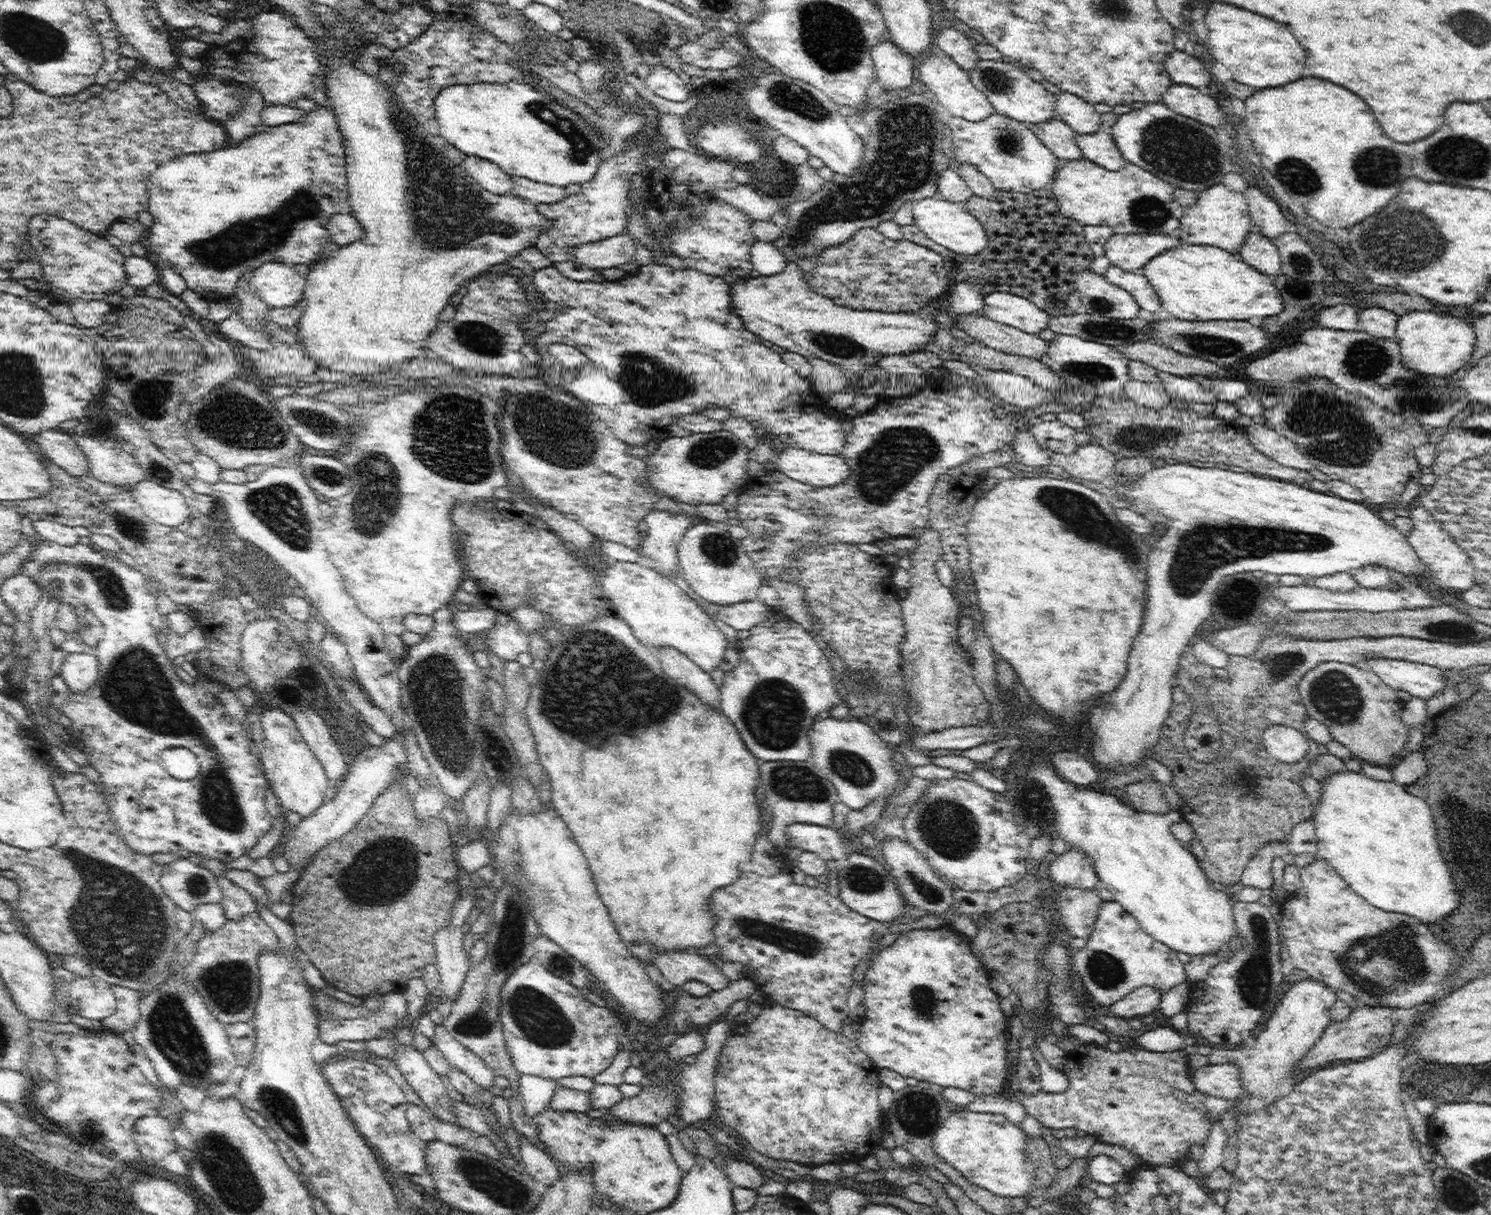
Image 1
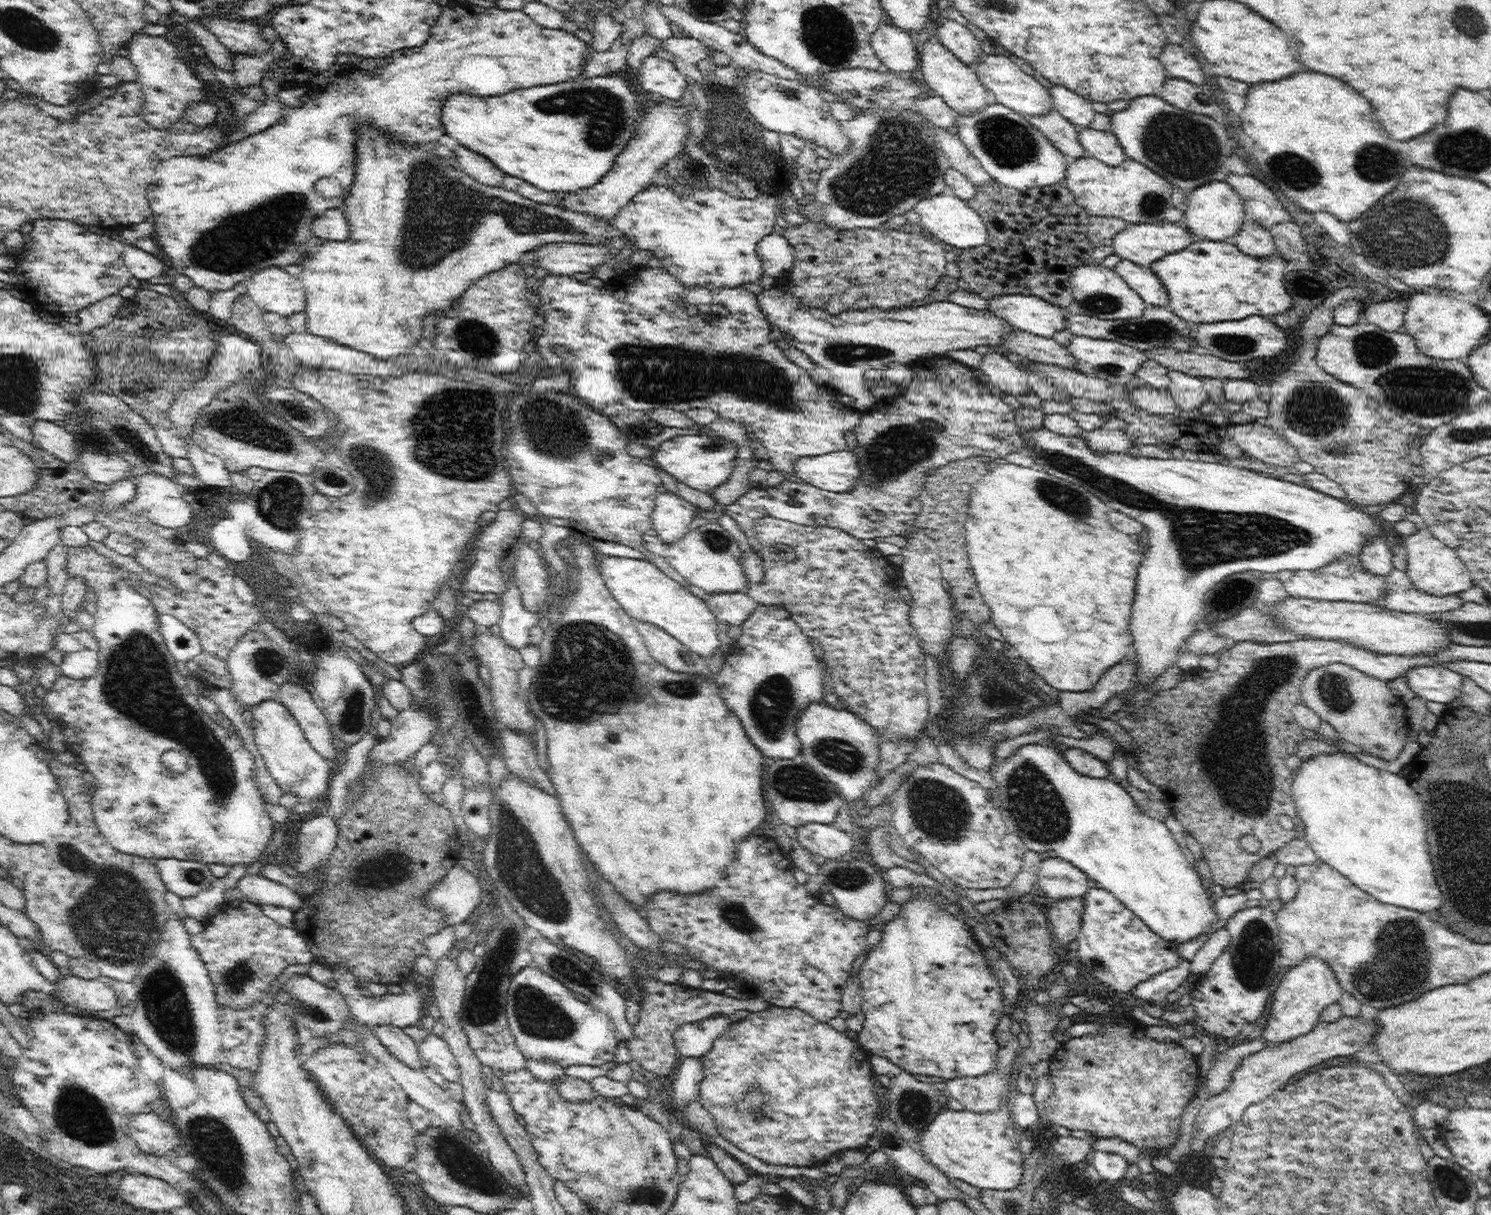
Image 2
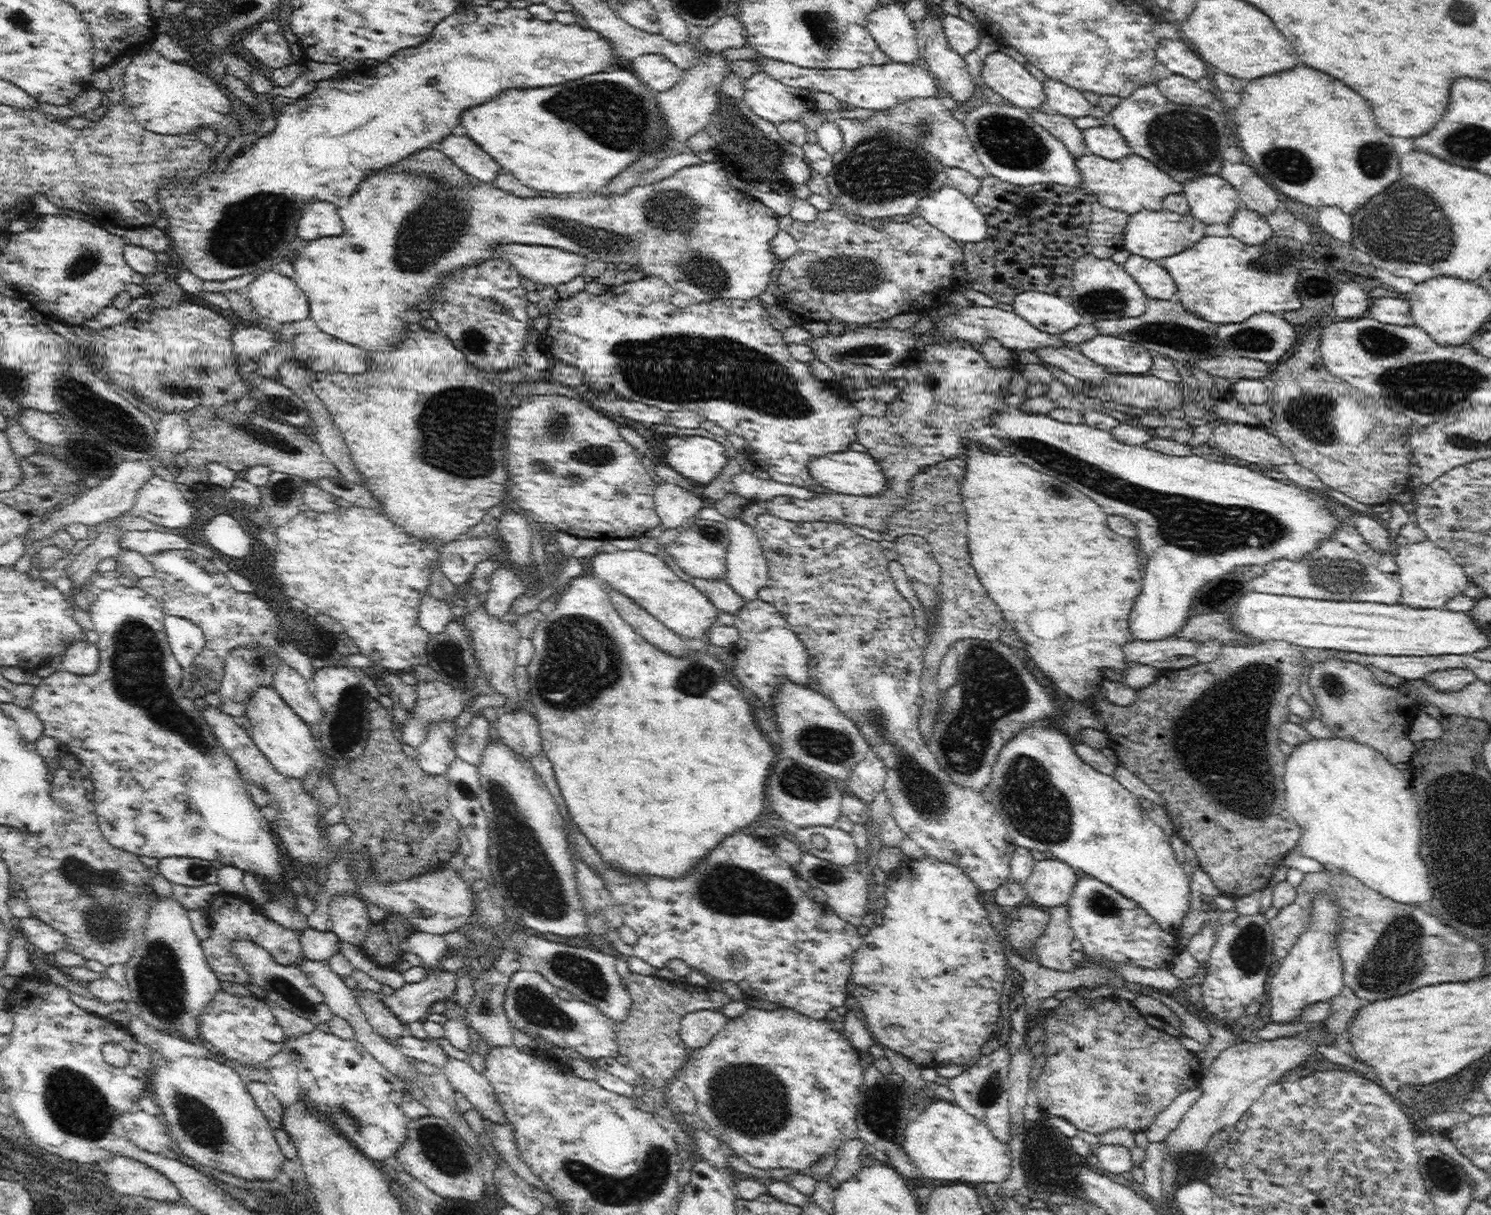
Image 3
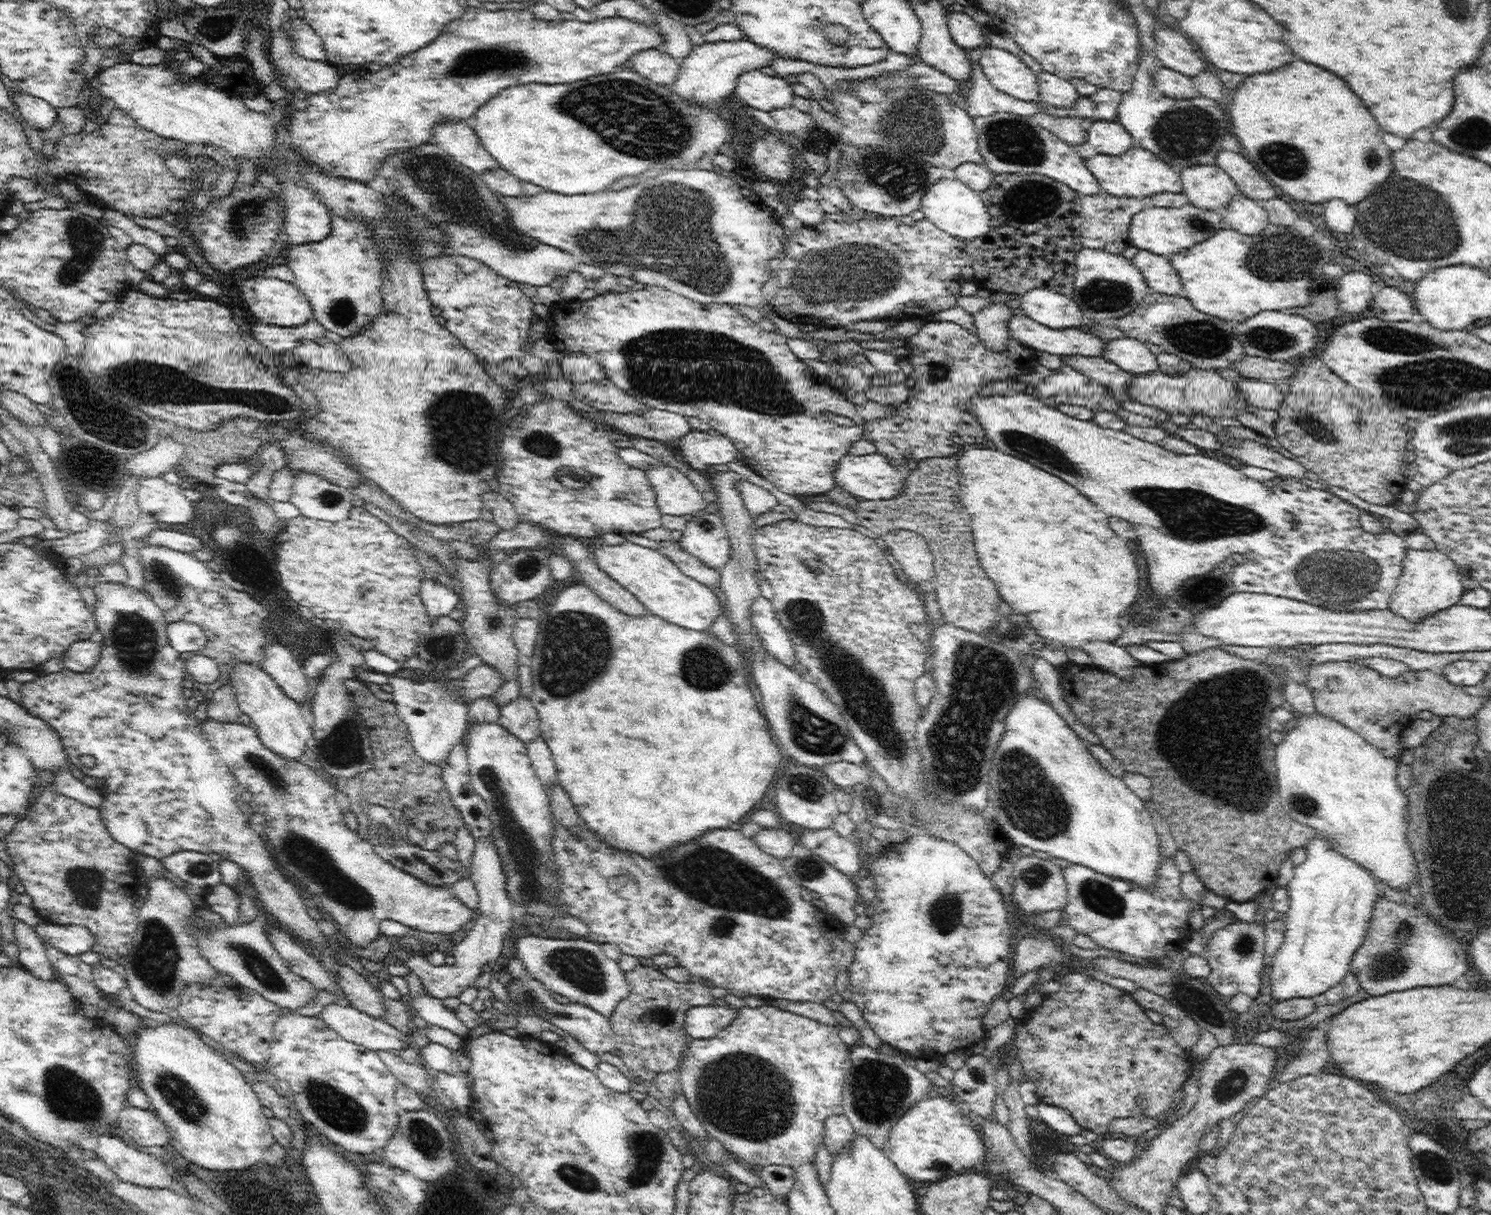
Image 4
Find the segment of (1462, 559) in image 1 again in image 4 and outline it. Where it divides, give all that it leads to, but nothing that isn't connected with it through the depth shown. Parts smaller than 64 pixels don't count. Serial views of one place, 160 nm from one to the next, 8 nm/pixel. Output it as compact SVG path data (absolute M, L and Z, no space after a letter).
M1406 548L1399 585L1391 596L1389 608L1410 620L1418 620L1454 606L1465 591L1462 574L1447 554L1436 548Z

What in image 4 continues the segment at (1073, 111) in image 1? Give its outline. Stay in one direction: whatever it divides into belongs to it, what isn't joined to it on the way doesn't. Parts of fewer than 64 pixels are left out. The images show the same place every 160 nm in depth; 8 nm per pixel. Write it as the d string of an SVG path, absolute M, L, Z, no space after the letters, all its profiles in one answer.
M1041 72L1039 75L1039 100L1057 109L1075 109L1079 97L1077 88L1071 81L1064 80L1055 74Z

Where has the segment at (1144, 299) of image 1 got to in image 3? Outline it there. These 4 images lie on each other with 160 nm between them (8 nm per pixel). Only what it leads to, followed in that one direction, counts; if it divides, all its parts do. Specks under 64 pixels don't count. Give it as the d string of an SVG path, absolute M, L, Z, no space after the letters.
M1130 255L1123 264L1128 276L1142 289L1146 300L1170 301L1174 299L1176 283L1157 261Z

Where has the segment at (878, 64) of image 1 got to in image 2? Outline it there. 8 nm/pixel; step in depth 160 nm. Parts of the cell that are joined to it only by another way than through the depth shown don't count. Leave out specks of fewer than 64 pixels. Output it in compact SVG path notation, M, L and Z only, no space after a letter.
M883 22L871 38L871 48L880 59L881 69L905 79L919 64L918 52L912 38L904 31Z

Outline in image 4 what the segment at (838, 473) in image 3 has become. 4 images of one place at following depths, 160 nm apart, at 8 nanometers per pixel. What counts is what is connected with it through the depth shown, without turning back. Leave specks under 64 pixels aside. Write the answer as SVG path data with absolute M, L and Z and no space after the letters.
M877 453L842 456L832 468L832 477L836 487L866 500L892 498L904 486L904 475Z

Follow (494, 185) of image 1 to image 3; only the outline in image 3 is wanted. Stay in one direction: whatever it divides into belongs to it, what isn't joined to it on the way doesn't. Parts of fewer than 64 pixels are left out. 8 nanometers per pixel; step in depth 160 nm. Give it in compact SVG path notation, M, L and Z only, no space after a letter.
M457 131L447 136L438 146L466 174L470 174L482 182L495 182L502 170L492 160L492 156L484 154L484 150L461 132Z

